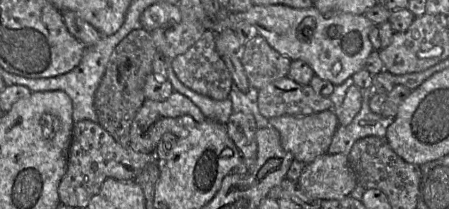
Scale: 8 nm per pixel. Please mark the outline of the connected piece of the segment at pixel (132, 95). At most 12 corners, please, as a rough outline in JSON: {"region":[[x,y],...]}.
{"region":[[150,32],[114,48],[94,94],[98,124],[130,147],[157,53]]}

